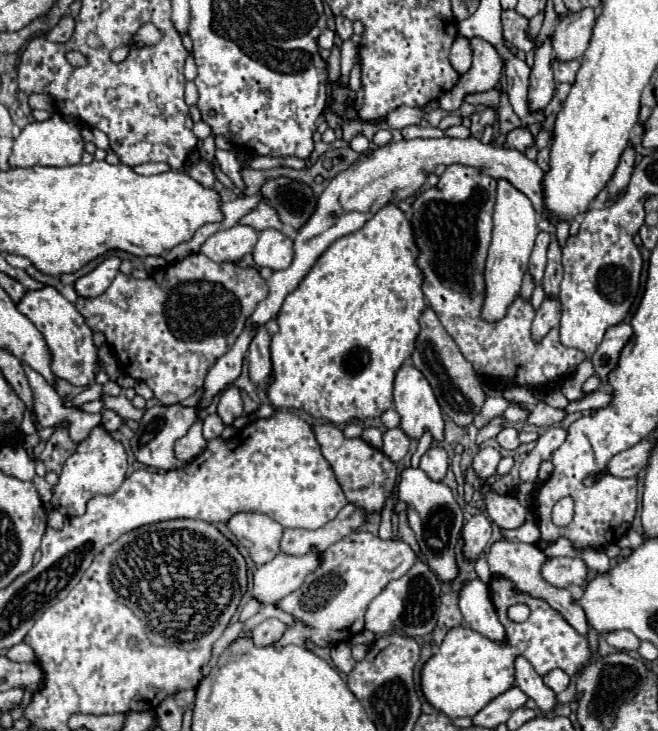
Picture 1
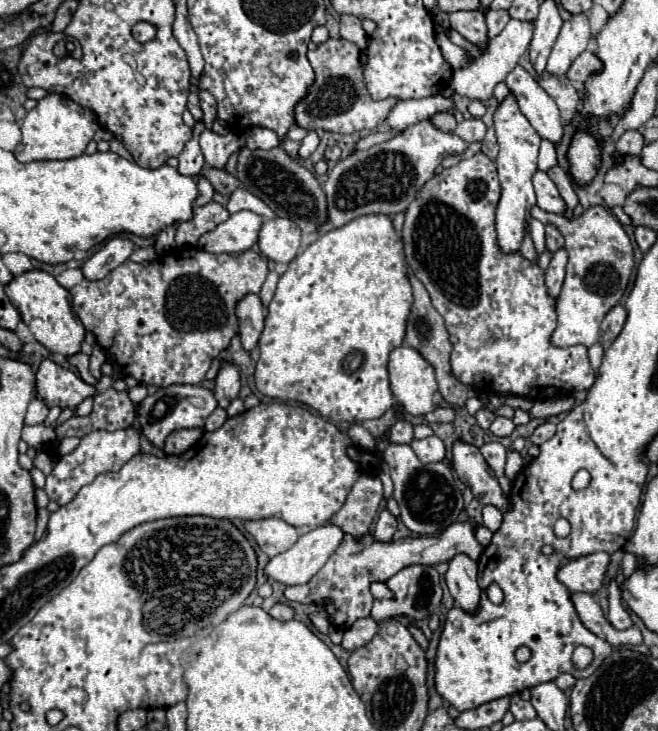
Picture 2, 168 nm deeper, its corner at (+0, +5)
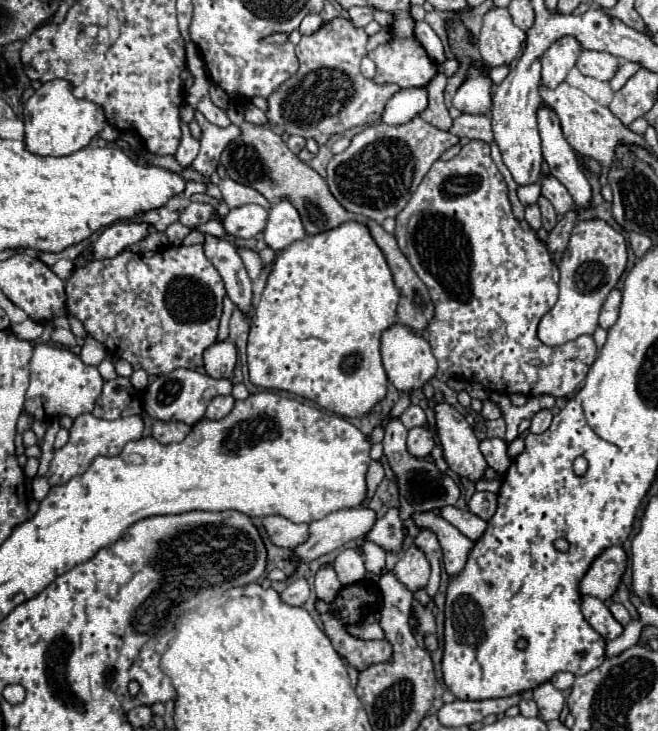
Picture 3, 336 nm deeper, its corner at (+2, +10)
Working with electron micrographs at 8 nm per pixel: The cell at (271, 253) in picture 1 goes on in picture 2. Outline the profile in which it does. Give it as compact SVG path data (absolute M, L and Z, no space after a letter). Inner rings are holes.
M288 218L266 220L258 236L258 246L268 260L288 264L300 250L300 228Z

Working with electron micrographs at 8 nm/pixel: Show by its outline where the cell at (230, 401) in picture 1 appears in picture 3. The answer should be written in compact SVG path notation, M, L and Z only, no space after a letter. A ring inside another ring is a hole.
M216 341L204 353L204 369L210 377L230 379L236 365L236 347L230 341Z

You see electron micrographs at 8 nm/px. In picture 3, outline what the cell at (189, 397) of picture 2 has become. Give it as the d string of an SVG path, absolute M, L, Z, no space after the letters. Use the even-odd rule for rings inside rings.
M174 369L166 375L158 375L144 391L144 411L154 417L154 419L162 419L162 421L182 421L186 425L194 425L198 423L204 413L208 403L216 397L216 395L230 395L232 393L233 384L230 379L214 379L206 373L194 371L194 369Z

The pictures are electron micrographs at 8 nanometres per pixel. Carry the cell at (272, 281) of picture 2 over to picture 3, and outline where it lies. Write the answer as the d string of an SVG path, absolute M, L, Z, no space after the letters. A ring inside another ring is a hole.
M236 245L236 251L238 251L240 259L244 261L244 267L246 267L246 271L248 271L250 279L252 279L252 281L254 281L254 279L258 279L260 271L262 271L260 255L258 255L256 251L252 251L252 249L248 249L248 247L240 247L240 245Z

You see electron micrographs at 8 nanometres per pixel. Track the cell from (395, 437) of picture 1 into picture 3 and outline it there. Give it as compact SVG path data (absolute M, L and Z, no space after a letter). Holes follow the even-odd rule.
M410 405L400 415L400 421L404 423L406 429L412 429L412 427L418 427L418 425L426 425L426 415L424 415L424 411L418 405Z

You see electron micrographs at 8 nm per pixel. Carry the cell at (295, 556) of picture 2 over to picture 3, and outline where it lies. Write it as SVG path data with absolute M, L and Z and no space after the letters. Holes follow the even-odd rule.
M370 507L342 509L310 523L310 537L294 549L294 555L312 561L324 553L340 549L348 541L364 537L376 523L376 511Z

